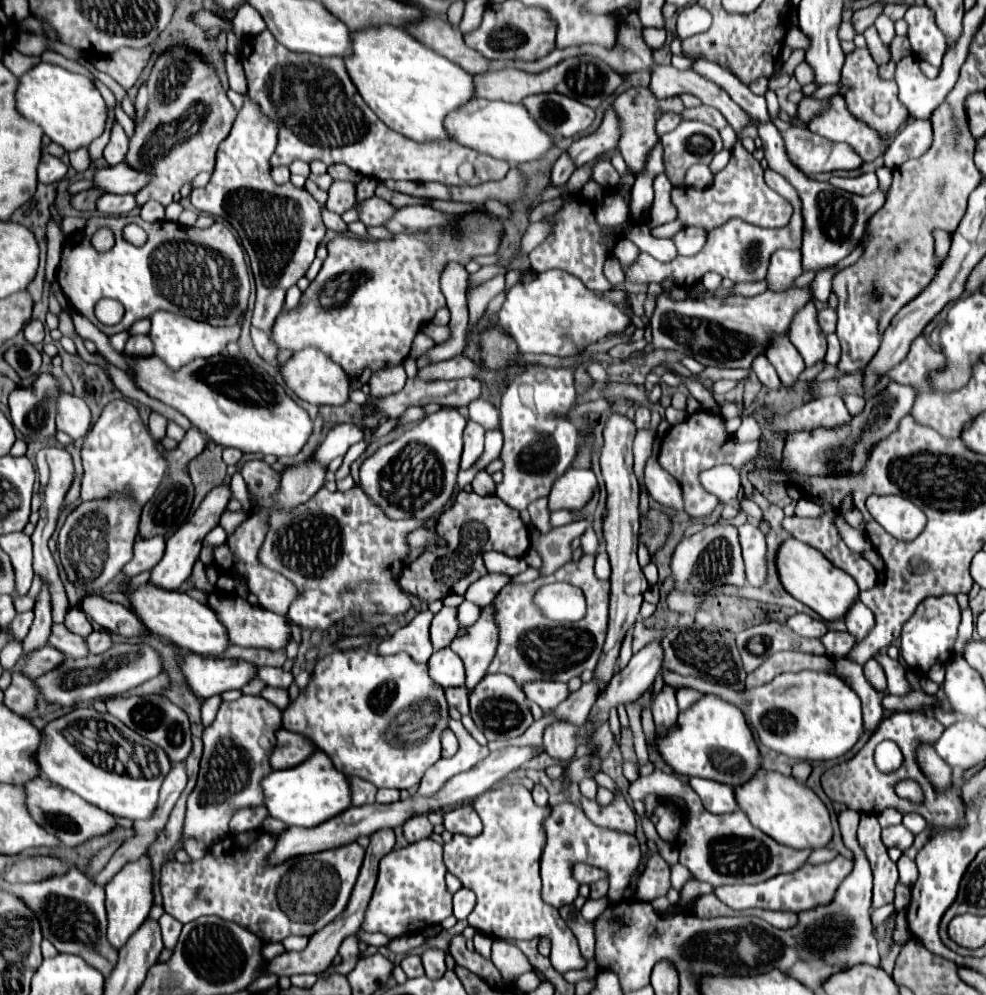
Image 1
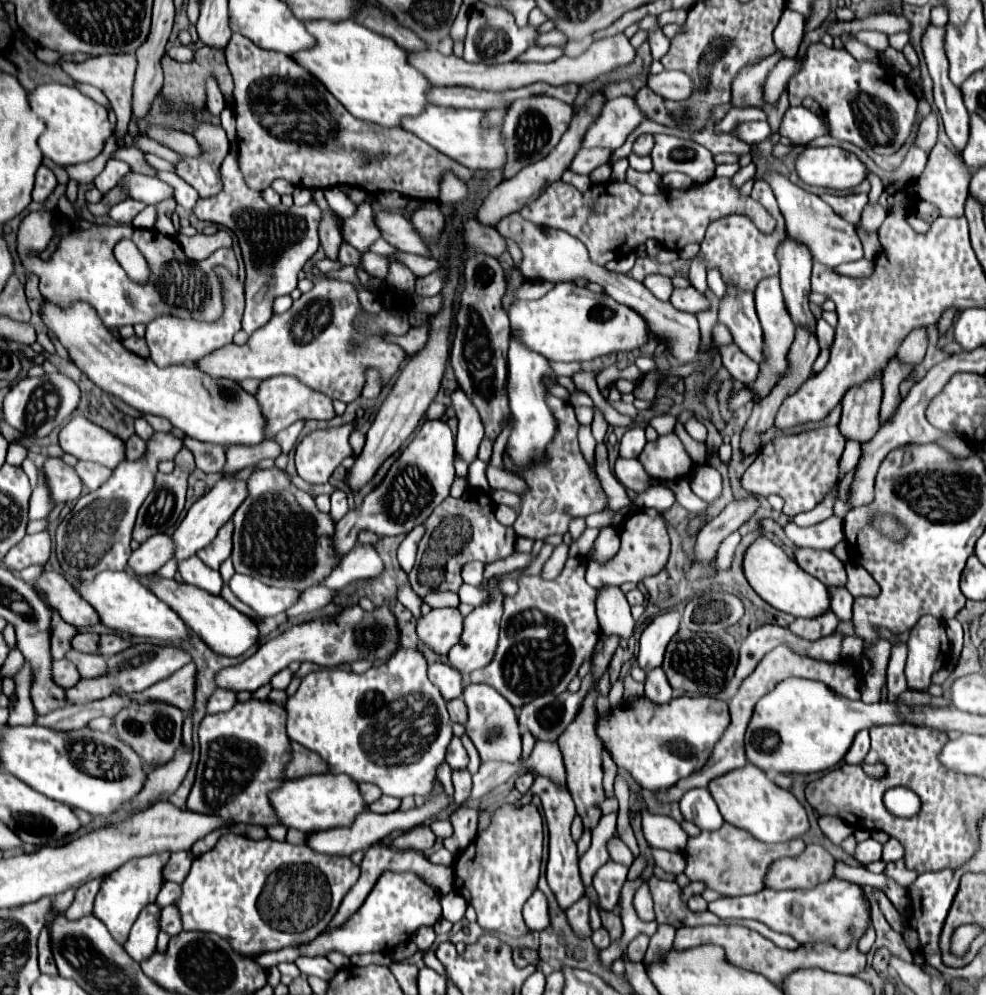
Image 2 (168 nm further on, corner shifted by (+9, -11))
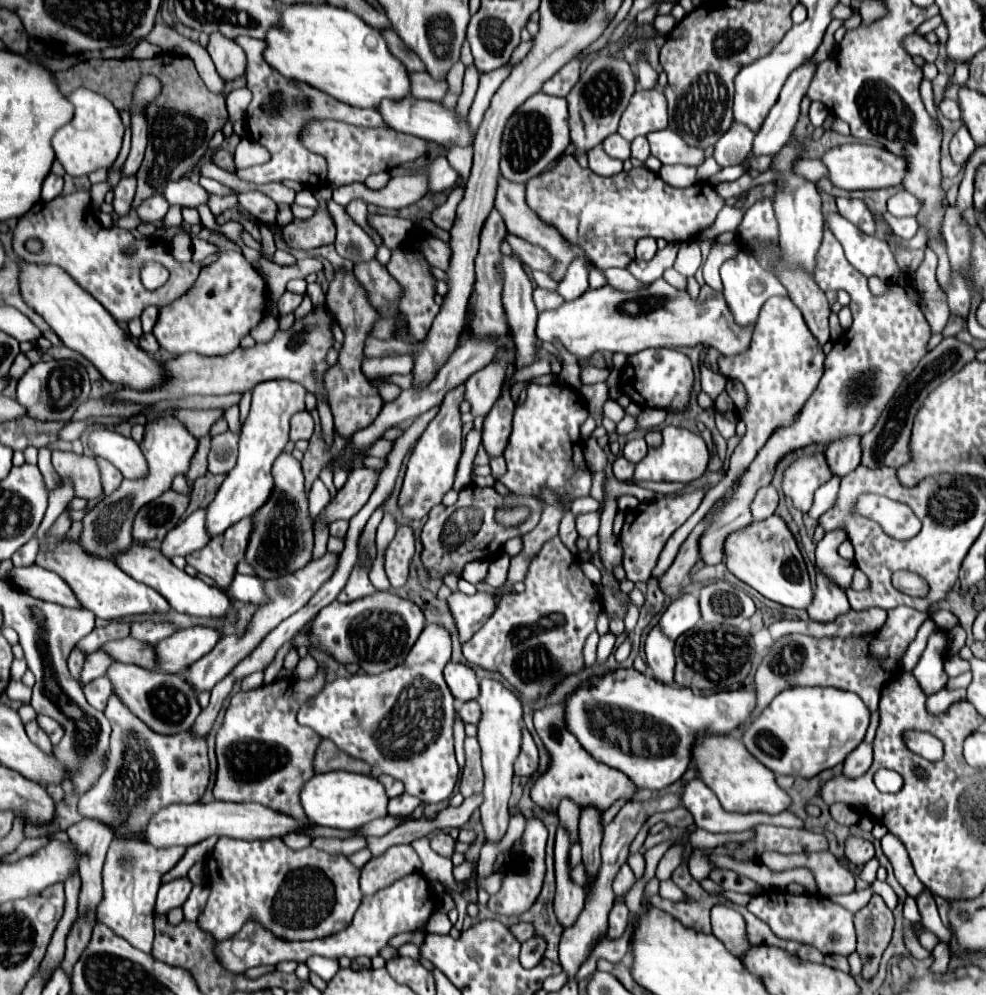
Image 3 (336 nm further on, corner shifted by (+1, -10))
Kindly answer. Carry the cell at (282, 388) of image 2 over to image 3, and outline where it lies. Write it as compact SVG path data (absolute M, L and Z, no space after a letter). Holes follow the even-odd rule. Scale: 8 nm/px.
M267 380L253 388L251 412L243 424L239 440L239 458L237 466L223 480L215 500L209 504L207 512L207 530L209 536L225 532L235 522L257 512L273 492L273 474L271 466L275 458L283 452L289 442L289 420L295 412L305 410L305 388L293 380Z

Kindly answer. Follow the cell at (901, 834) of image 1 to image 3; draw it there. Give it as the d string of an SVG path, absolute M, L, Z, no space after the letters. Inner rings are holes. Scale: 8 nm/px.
M847 836L845 840L845 856L851 864L855 866L863 866L865 862L869 862L875 856L873 844L865 838L857 838L857 836Z

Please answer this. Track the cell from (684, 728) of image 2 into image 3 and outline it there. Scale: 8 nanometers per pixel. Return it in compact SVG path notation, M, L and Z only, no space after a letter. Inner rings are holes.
M617 668L603 676L591 676L565 700L565 724L569 732L579 740L579 744L593 756L597 762L603 762L611 768L627 774L639 788L649 788L653 792L665 790L669 784L679 780L691 762L693 734L713 732L729 734L755 710L757 696L755 690L735 690L719 692L713 696L695 696L689 688L679 688L671 684L661 684L649 674L641 674L635 668Z

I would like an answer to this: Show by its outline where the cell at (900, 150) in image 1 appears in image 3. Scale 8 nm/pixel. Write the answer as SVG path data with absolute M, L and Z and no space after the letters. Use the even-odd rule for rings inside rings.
M945 98L941 104L939 104L939 110L943 116L947 116L949 120L959 120L961 118L961 110L959 110L959 104L955 100L949 100Z

